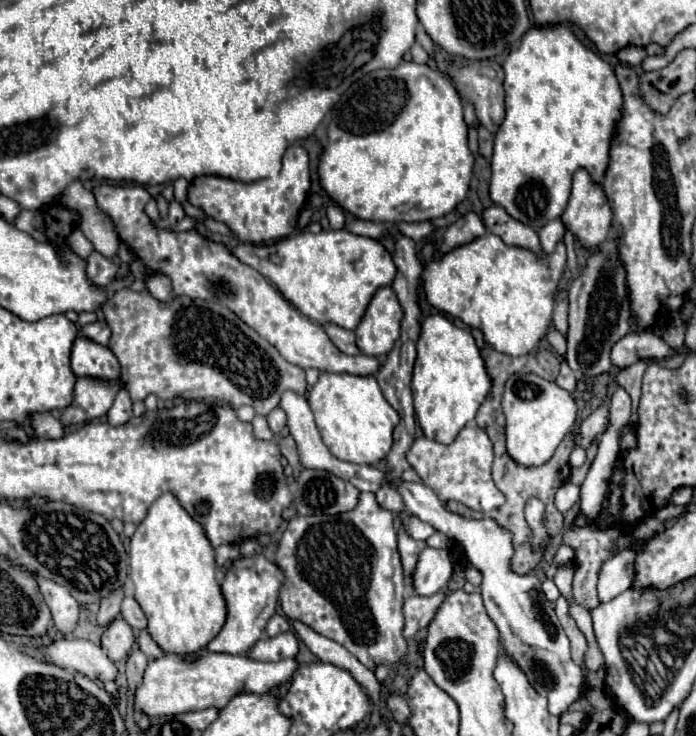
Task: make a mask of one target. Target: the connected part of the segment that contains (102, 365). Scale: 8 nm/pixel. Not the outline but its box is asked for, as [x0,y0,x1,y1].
[71,336,121,380]

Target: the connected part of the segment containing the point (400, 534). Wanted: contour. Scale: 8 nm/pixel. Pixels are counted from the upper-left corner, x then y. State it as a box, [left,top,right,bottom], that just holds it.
[397,524,425,588]

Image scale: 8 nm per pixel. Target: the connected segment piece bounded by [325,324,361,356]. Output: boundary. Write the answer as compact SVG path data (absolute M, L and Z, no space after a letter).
M325 324L325 332L327 332L327 336L331 338L331 342L333 342L343 354L351 354L351 356L361 354L359 348L355 346L355 334L353 334L351 330L339 328L339 326L335 326L335 324Z

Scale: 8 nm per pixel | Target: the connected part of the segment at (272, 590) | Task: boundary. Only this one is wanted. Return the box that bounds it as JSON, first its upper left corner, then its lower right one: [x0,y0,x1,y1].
[207,554,285,654]

